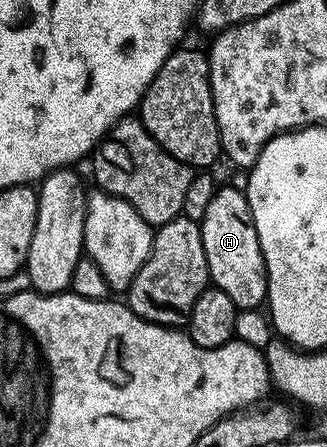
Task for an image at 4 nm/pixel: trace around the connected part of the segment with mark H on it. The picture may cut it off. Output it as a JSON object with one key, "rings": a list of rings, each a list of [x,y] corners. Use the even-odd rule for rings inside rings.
{"rings":[[[217,187],[214,198],[210,198],[210,206],[206,206],[206,214],[198,223],[202,234],[202,250],[206,250],[209,281],[230,294],[230,302],[234,302],[237,309],[259,309],[268,295],[268,271],[264,269],[264,255],[250,214],[247,195],[241,189],[239,192],[236,188]]]}

